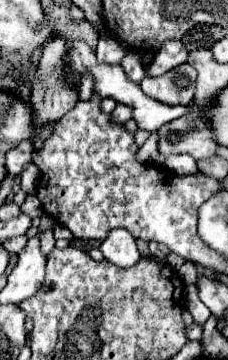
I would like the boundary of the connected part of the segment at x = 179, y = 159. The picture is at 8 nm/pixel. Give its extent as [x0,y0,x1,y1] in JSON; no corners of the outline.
[164,155,198,175]

